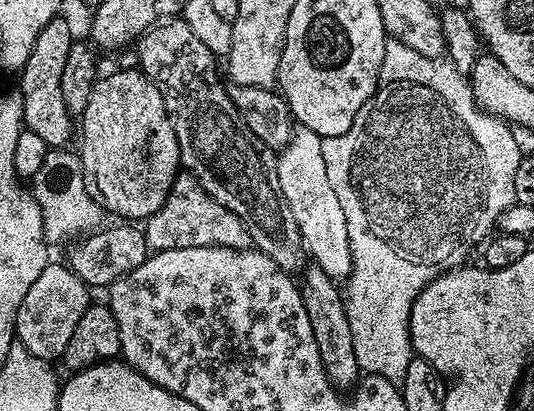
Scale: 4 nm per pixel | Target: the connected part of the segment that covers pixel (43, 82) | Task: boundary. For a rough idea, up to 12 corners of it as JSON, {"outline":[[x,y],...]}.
{"outline":[[44,24],[20,72],[22,120],[49,148],[75,137],[61,76],[76,41]]}

